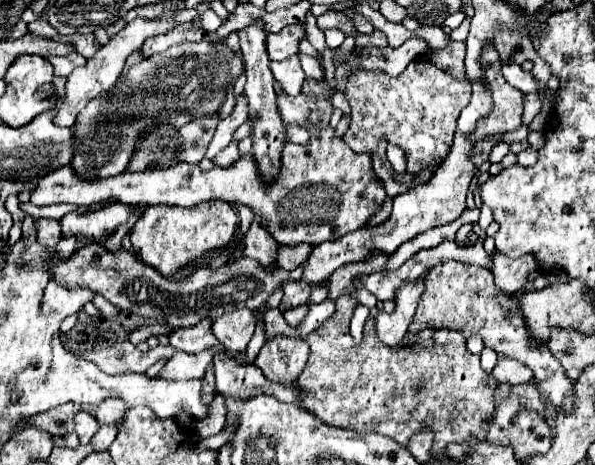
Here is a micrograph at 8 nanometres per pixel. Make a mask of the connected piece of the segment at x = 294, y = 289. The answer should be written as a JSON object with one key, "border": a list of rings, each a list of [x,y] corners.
{"border":[[[282,285],[284,297],[282,303],[292,303],[292,307],[300,307],[310,299],[312,289],[318,285]]]}

